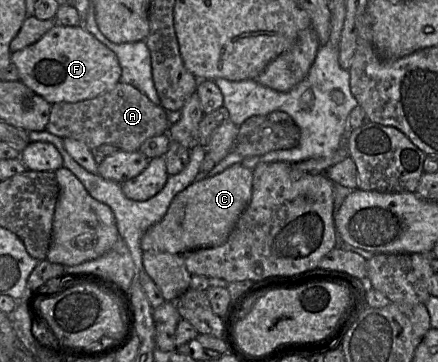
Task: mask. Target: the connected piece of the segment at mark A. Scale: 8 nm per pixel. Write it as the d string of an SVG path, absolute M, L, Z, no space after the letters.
M118 83L111 90L79 102L52 104L46 130L62 138L73 138L91 150L103 144L112 144L119 150L137 151L147 139L170 128L169 112L152 102L144 93L130 84Z

